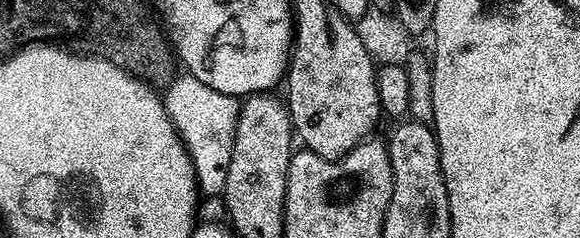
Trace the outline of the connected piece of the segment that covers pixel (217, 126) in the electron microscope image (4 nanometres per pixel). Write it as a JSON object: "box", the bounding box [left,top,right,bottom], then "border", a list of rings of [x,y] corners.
{"box":[163,73,240,196],"border":[[[182,73],[174,76],[166,86],[163,104],[192,159],[200,192],[220,196],[226,183],[229,161],[231,161],[240,102],[234,97],[215,91],[210,85],[200,83],[194,76]]]}

